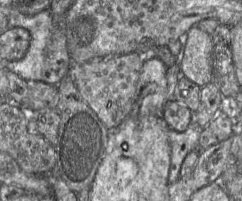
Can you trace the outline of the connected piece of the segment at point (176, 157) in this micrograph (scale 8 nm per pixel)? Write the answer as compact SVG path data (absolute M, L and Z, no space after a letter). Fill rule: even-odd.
M193 121L183 132L169 129L170 168L168 182L171 184L179 178L180 167L189 152L199 148L199 135L202 128Z

